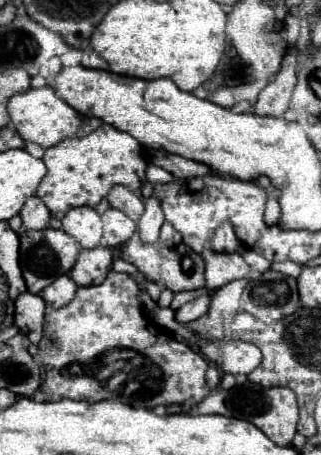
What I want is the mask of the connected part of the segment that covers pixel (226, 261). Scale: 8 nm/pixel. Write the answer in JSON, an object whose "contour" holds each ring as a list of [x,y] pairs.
{"contour":[[[207,249],[203,257],[207,261],[207,289],[219,289],[229,281],[245,279],[251,271],[251,267],[239,253],[215,253]]]}

